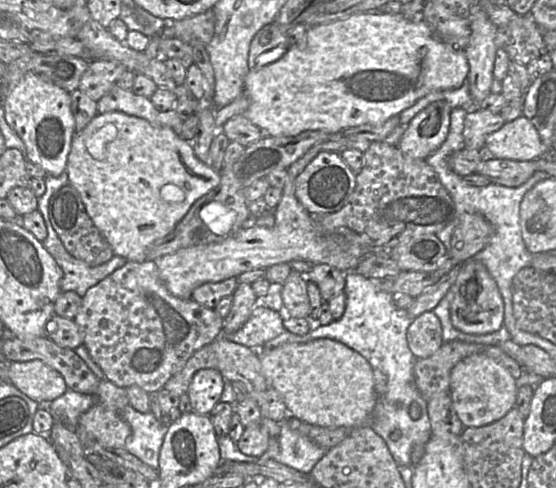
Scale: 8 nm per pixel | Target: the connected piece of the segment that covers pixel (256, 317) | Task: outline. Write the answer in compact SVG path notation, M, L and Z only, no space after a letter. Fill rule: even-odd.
M254 306L249 319L235 333L223 337L246 347L258 347L285 332L279 312L263 306Z

